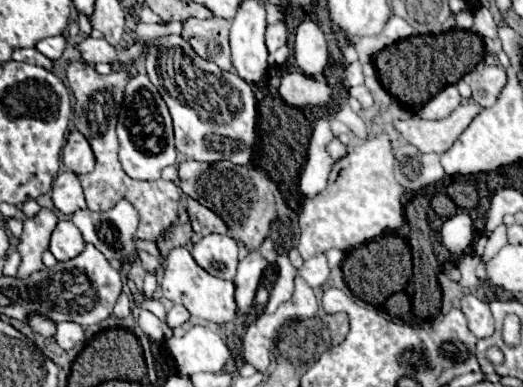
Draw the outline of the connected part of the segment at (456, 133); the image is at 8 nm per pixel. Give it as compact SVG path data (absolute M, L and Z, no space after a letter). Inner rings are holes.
M462 101L456 111L440 121L424 121L418 117L394 121L394 129L422 153L444 153L482 111L474 101Z

